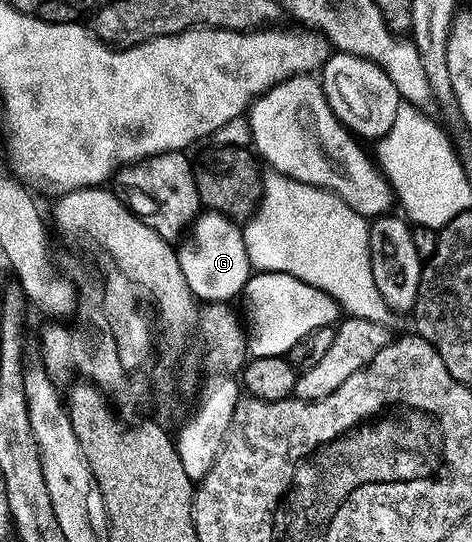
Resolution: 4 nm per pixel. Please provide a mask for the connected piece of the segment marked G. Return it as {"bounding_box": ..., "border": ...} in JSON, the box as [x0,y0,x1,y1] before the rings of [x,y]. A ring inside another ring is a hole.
{"bounding_box":[177,211,252,302],"border":[[[203,211],[192,225],[194,232],[194,244],[186,244],[177,249],[180,270],[184,270],[184,278],[192,290],[195,298],[202,302],[230,302],[241,297],[242,288],[252,275],[252,265],[248,258],[246,243],[242,237],[243,229],[239,227],[230,217],[219,212]]]}

